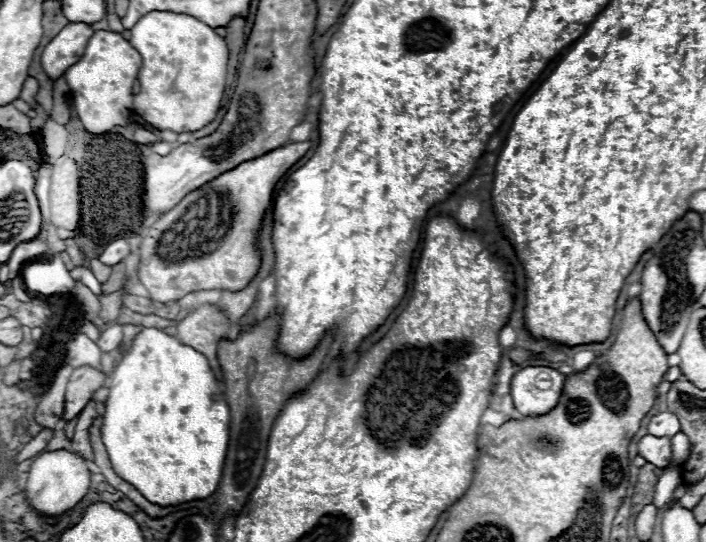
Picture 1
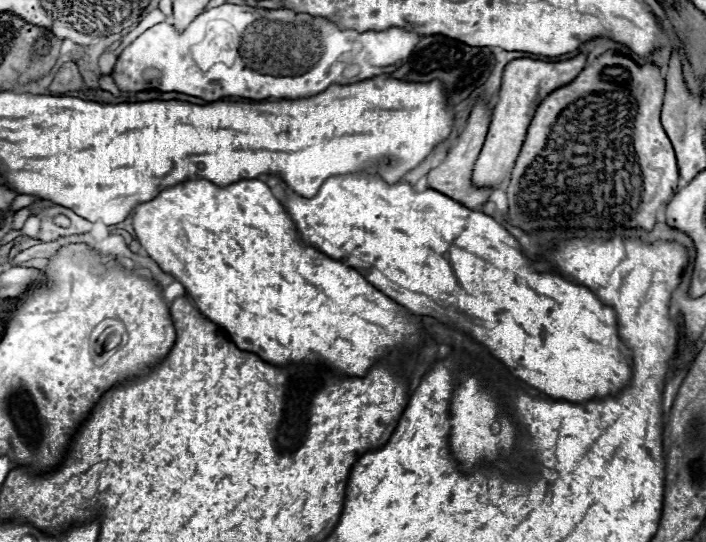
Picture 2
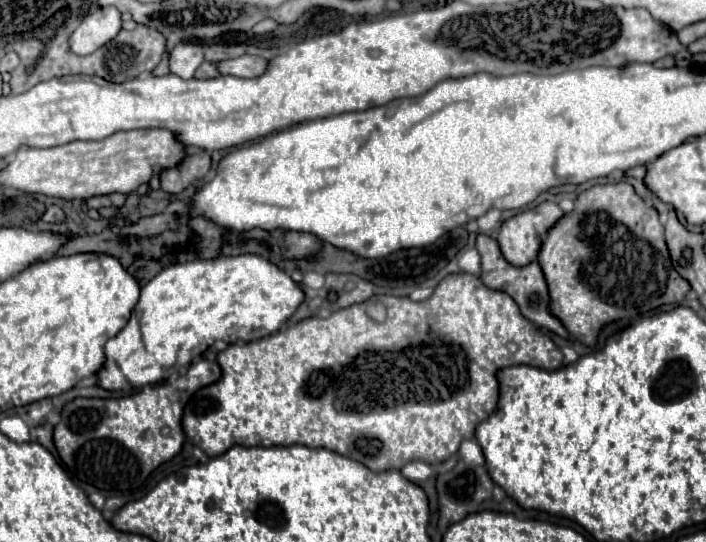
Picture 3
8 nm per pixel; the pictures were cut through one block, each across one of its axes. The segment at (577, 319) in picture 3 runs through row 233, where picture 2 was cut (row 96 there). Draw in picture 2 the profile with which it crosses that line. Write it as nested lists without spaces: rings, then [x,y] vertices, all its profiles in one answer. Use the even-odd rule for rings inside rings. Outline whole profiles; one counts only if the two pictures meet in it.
[[[606,52],[602,56],[598,56],[588,68],[584,68],[576,80],[572,80],[570,84],[554,90],[550,96],[546,96],[542,100],[542,104],[536,110],[536,116],[532,118],[532,124],[528,128],[522,152],[516,160],[514,172],[512,172],[512,180],[508,186],[508,214],[506,220],[512,226],[522,228],[524,232],[536,232],[536,230],[552,230],[552,228],[564,228],[564,232],[592,232],[592,230],[614,230],[616,226],[622,228],[642,228],[646,232],[650,232],[656,224],[656,212],[662,204],[666,204],[676,186],[678,186],[678,168],[676,168],[676,156],[672,150],[672,144],[660,124],[660,108],[662,108],[662,98],[664,98],[664,80],[660,76],[658,66],[654,66],[652,62],[646,62],[644,66],[638,66],[634,60],[626,58],[626,56],[618,56],[616,52]]]

